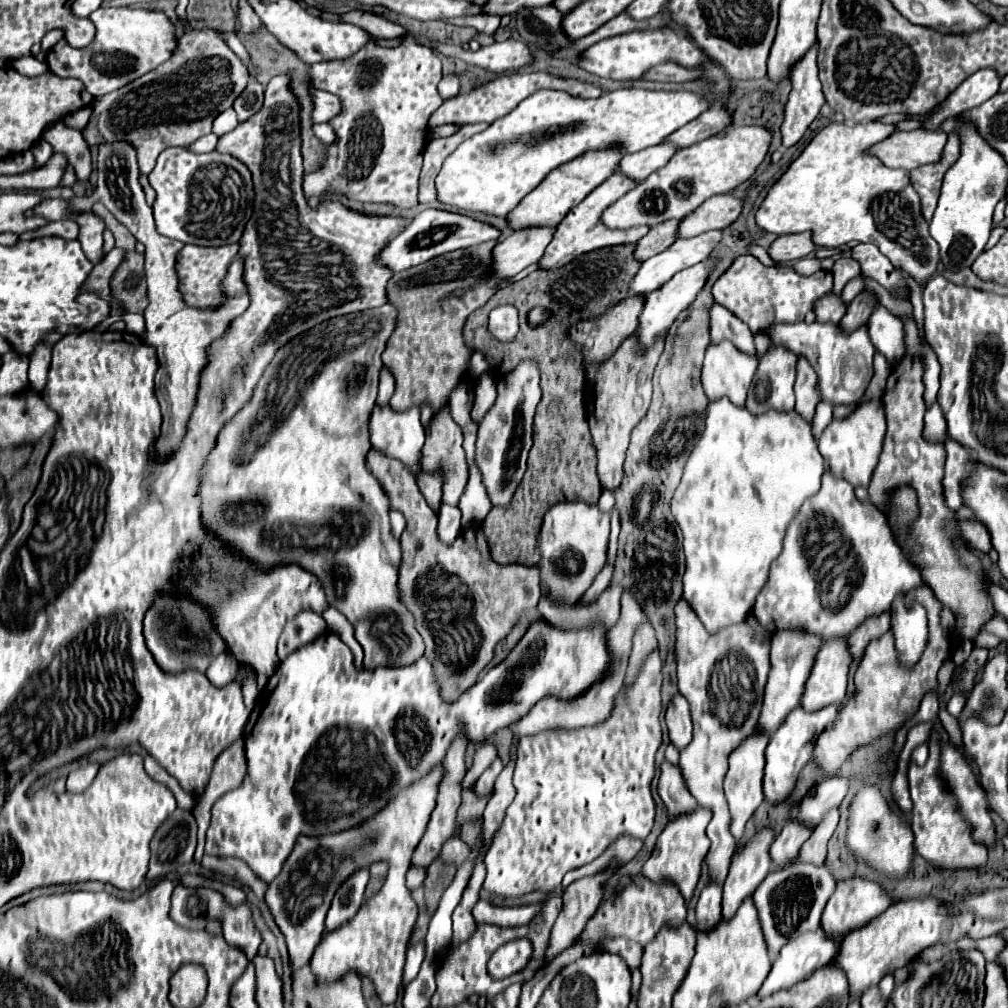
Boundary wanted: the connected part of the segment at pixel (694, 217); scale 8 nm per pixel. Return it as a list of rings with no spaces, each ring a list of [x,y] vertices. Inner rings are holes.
[[[730,193],[710,197],[696,211],[692,211],[680,221],[676,235],[680,239],[690,235],[700,235],[712,229],[724,229],[738,219],[740,211],[742,211],[742,199]]]

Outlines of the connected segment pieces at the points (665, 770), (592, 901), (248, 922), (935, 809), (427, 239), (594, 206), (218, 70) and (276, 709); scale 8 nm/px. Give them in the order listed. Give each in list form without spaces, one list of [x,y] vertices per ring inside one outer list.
[[[662,763],[660,767],[660,781],[658,781],[658,795],[662,797],[668,815],[682,815],[682,813],[690,813],[698,807],[696,799],[690,795],[690,791],[686,791],[686,783],[682,779],[682,769],[678,765],[672,763]]]
[[[616,865],[600,875],[574,881],[564,889],[564,907],[552,927],[552,939],[546,951],[546,963],[580,935],[580,931],[586,925],[586,919],[594,915],[598,903],[602,901],[602,883],[614,873],[614,869]]]
[[[246,905],[224,907],[222,909],[222,923],[226,923],[227,927],[222,928],[226,943],[244,949],[246,955],[252,959],[252,955],[258,953],[258,945],[262,939],[258,939],[260,935],[252,923],[250,909]]]
[[[932,731],[930,735],[930,759],[924,767],[918,767],[910,763],[908,769],[908,781],[910,781],[910,795],[914,801],[912,809],[912,831],[914,831],[914,847],[918,855],[922,855],[932,867],[936,869],[982,869],[986,867],[986,853],[988,849],[976,843],[970,837],[970,827],[964,823],[964,819],[956,813],[956,801],[938,779],[938,733]]]
[[[426,209],[420,215],[416,215],[394,239],[388,241],[388,245],[378,253],[378,263],[382,263],[390,271],[398,273],[398,271],[416,267],[420,263],[426,263],[426,261],[434,259],[436,255],[444,255],[444,253],[450,253],[456,249],[472,247],[472,245],[478,245],[482,241],[498,239],[498,235],[500,235],[498,229],[494,229],[486,223],[474,221],[470,217],[448,213],[448,211],[438,211],[438,209]]]
[[[614,175],[608,177],[602,185],[598,185],[582,203],[578,203],[574,209],[570,209],[570,213],[560,221],[560,225],[556,227],[556,233],[550,241],[550,245],[546,247],[544,257],[538,263],[538,269],[554,269],[554,267],[564,267],[566,263],[572,263],[578,255],[602,249],[602,247],[614,247],[614,245],[632,245],[638,239],[642,239],[642,235],[648,233],[648,227],[632,227],[628,231],[612,231],[606,229],[600,223],[600,215],[602,211],[614,203],[616,199],[620,199],[626,191],[630,191],[636,183],[630,179],[624,179],[622,175]]]
[[[204,27],[188,29],[174,55],[158,69],[134,79],[134,83],[94,99],[92,117],[82,129],[88,145],[124,141],[134,145],[142,175],[150,175],[158,155],[168,147],[188,147],[212,131],[212,121],[234,105],[234,99],[250,81],[248,67],[226,45],[222,31]]]
[[[532,623],[530,629],[526,631],[526,635],[520,639],[520,643],[510,651],[510,655],[496,667],[492,667],[474,687],[470,687],[464,697],[460,697],[456,703],[446,703],[440,695],[438,695],[438,685],[432,677],[432,665],[426,661],[426,657],[420,657],[414,665],[408,667],[376,667],[376,669],[356,669],[354,667],[354,657],[352,651],[340,641],[340,637],[332,631],[322,633],[318,639],[314,639],[312,643],[300,647],[298,651],[290,653],[274,671],[274,675],[268,679],[266,689],[260,693],[256,707],[248,719],[248,725],[244,729],[244,743],[246,743],[246,753],[248,753],[248,763],[250,763],[250,773],[246,775],[246,781],[240,789],[224,795],[222,799],[218,799],[218,803],[212,807],[212,823],[206,835],[206,853],[208,855],[216,855],[216,857],[238,857],[242,861],[248,863],[248,867],[266,883],[270,883],[282,869],[282,863],[286,861],[286,857],[290,855],[294,841],[298,835],[326,835],[326,833],[340,833],[352,827],[362,825],[366,819],[374,817],[378,811],[382,811],[382,807],[386,807],[386,803],[390,803],[390,799],[410,787],[412,783],[416,783],[418,779],[426,777],[428,771],[432,771],[436,765],[440,765],[446,757],[448,747],[452,745],[452,741],[462,733],[462,725],[466,729],[466,739],[470,743],[482,743],[486,741],[494,731],[508,727],[512,723],[516,723],[518,719],[522,719],[534,703],[538,703],[544,695],[558,695],[560,699],[572,699],[580,693],[584,693],[590,685],[594,685],[598,679],[602,679],[608,671],[610,665],[610,655],[606,649],[606,641],[604,641],[604,627],[602,625],[590,625],[586,629],[580,631],[562,631],[552,627],[550,623]]]

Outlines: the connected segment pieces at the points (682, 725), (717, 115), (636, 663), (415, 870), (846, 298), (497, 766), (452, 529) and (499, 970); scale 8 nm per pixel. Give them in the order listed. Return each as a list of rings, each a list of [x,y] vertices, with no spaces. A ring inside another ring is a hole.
[[[676,693],[666,709],[666,725],[670,731],[670,741],[682,749],[692,741],[692,721],[690,721],[690,707],[688,701]]]
[[[714,105],[702,115],[698,115],[698,119],[692,119],[690,123],[686,123],[686,127],[680,127],[678,131],[674,131],[674,135],[670,135],[666,143],[674,143],[676,147],[690,147],[698,141],[704,141],[716,135],[728,121],[730,119],[726,115],[726,107]]]
[[[644,623],[642,627],[638,627],[638,631],[634,633],[632,639],[632,653],[624,678],[625,685],[631,685],[634,682],[636,675],[640,672],[644,657],[646,657],[654,647],[656,647],[654,629],[652,629],[648,623]]]
[[[410,865],[408,867],[408,871],[406,871],[406,887],[410,891],[418,889],[424,883],[424,879],[426,879],[426,867],[422,867],[422,865]]]
[[[856,277],[856,279],[852,279],[846,287],[844,287],[844,291],[842,291],[842,301],[846,303],[846,305],[850,305],[850,301],[860,293],[864,289],[864,283],[862,283],[862,277]]]
[[[496,759],[482,775],[480,775],[480,779],[474,783],[474,787],[472,787],[472,791],[474,791],[474,795],[478,797],[478,799],[484,799],[484,797],[488,797],[490,793],[492,793],[492,787],[494,787],[494,781],[496,781],[496,777],[498,777],[498,773],[502,771],[502,761],[500,759]]]
[[[442,505],[438,513],[438,537],[442,543],[450,545],[454,539],[460,535],[462,525],[460,525],[460,509],[452,505]]]
[[[526,939],[512,940],[504,943],[488,962],[488,975],[492,979],[506,979],[506,977],[524,969],[532,954],[532,945]]]

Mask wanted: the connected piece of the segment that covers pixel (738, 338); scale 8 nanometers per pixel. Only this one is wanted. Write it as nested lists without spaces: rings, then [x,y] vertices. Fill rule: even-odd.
[[[714,303],[710,307],[710,337],[714,343],[728,339],[732,341],[740,351],[746,351],[754,355],[754,343],[752,343],[752,331],[738,319],[734,313],[726,311],[720,303]]]

